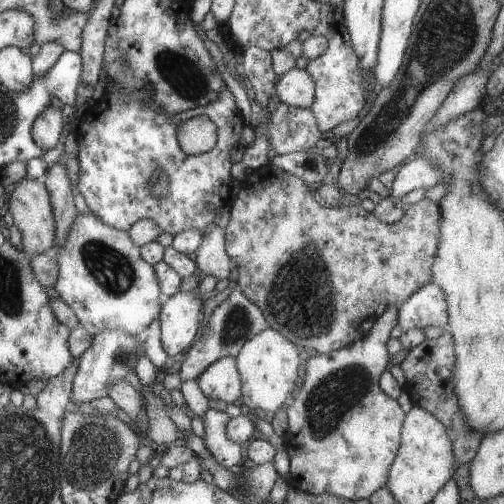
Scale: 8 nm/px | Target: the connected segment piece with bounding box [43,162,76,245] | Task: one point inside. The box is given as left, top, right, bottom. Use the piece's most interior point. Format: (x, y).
(58, 185)

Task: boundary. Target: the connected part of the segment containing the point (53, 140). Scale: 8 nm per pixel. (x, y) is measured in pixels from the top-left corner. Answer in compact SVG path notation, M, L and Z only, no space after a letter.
M45 106L35 118L31 130L32 139L44 153L57 144L57 140L63 135L65 124L61 120L60 111L51 106Z

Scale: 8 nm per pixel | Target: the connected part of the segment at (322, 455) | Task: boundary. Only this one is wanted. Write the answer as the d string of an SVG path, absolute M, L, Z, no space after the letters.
M387 306L363 338L305 360L303 382L295 398L285 405L287 428L280 436L290 460L289 486L312 495L330 494L355 502L367 499L387 482L389 466L399 446L404 413L396 399L379 388L378 380L390 360L385 342L391 328L398 324L397 315L397 308Z

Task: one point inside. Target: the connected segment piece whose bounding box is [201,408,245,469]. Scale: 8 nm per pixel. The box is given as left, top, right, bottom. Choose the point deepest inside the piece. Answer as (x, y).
(226, 453)

